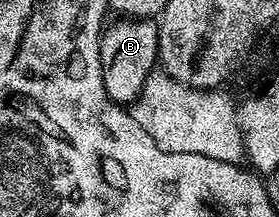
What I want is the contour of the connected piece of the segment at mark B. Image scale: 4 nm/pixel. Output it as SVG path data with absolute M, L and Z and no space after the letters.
M128 17L115 22L115 25L107 24L103 28L100 41L100 67L104 75L104 91L108 91L111 101L126 107L137 99L147 78L155 70L158 60L158 22L145 17Z

